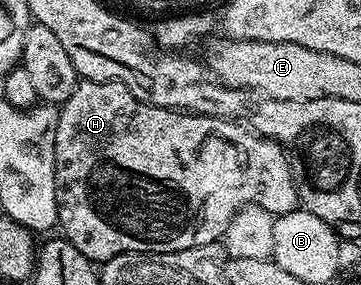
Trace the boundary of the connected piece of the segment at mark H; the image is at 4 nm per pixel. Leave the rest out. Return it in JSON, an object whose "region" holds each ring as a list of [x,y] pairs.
{"region":[[[91,79],[79,81],[74,86],[73,93],[70,94],[62,104],[58,107],[58,124],[56,125],[56,141],[54,142],[54,181],[56,183],[56,205],[58,206],[58,227],[61,234],[69,241],[73,247],[80,249],[80,253],[84,253],[84,257],[88,257],[95,264],[101,265],[106,260],[116,257],[117,255],[125,255],[127,253],[149,253],[159,255],[160,253],[176,253],[180,249],[192,249],[200,245],[208,245],[209,243],[218,243],[222,236],[225,235],[228,225],[232,221],[232,217],[242,207],[259,207],[268,212],[269,215],[279,216],[287,215],[289,211],[299,210],[300,200],[298,197],[298,187],[294,179],[290,176],[290,163],[287,152],[282,144],[274,142],[273,139],[263,139],[262,136],[254,134],[249,127],[243,127],[240,123],[235,123],[233,119],[217,119],[211,115],[192,115],[188,111],[174,111],[170,107],[157,107],[151,103],[141,103],[138,98],[131,93],[122,83],[97,83]]]}

